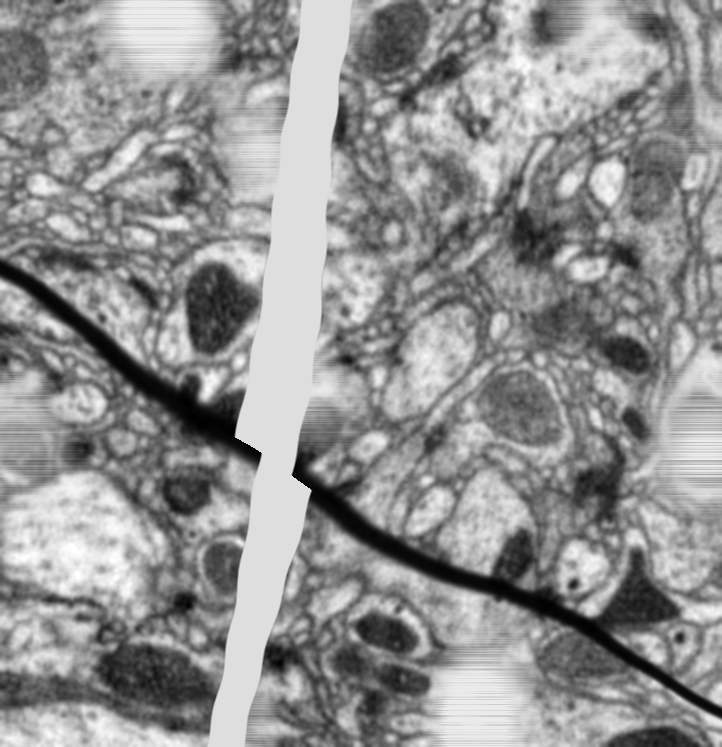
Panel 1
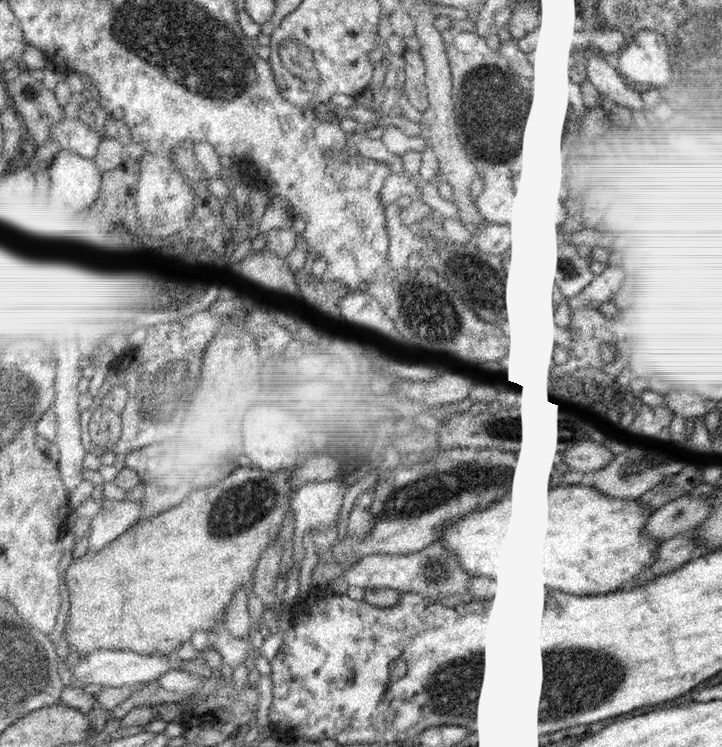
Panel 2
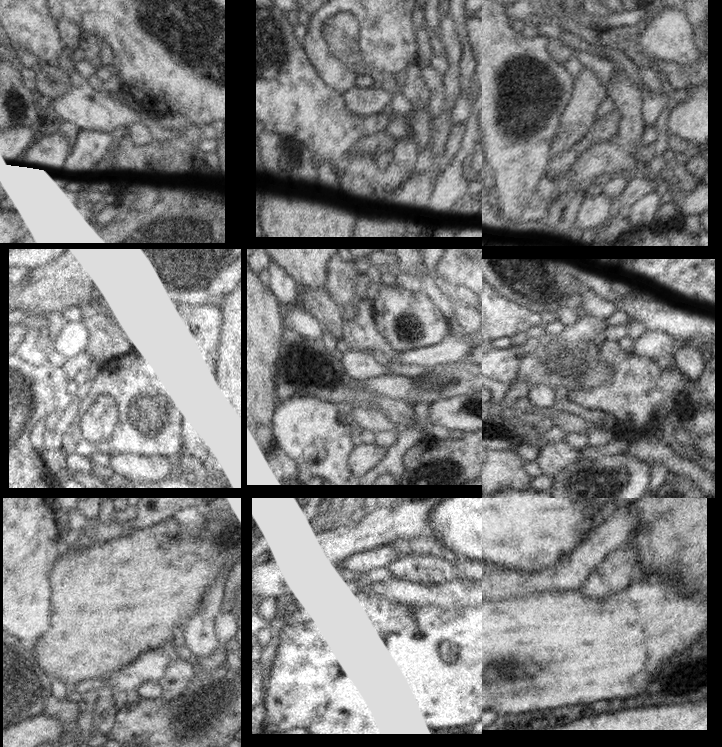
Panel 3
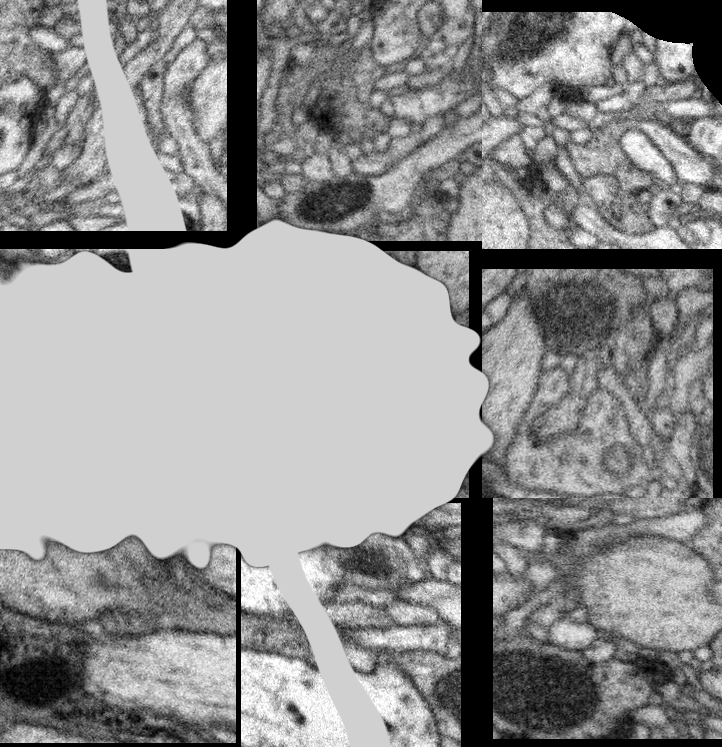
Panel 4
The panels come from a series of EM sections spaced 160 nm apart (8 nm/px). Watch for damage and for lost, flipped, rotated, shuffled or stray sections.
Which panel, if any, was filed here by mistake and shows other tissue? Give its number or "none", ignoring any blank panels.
none

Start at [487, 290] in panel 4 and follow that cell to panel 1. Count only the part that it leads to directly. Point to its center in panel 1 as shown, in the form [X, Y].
[437, 352]

